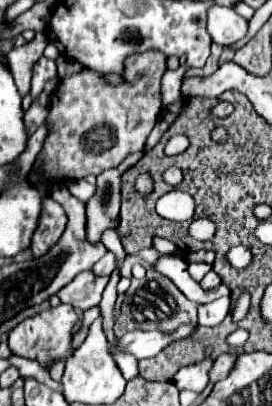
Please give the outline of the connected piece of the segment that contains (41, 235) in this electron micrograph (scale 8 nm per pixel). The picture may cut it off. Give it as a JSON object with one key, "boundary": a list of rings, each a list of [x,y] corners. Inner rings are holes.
{"boundary":[[[47,197],[43,201],[43,213],[41,213],[41,221],[39,227],[33,235],[33,243],[31,243],[31,251],[35,257],[45,255],[63,235],[65,231],[65,223],[67,223],[67,215],[63,211],[63,207],[59,207],[59,203],[55,203],[51,197]]]}

